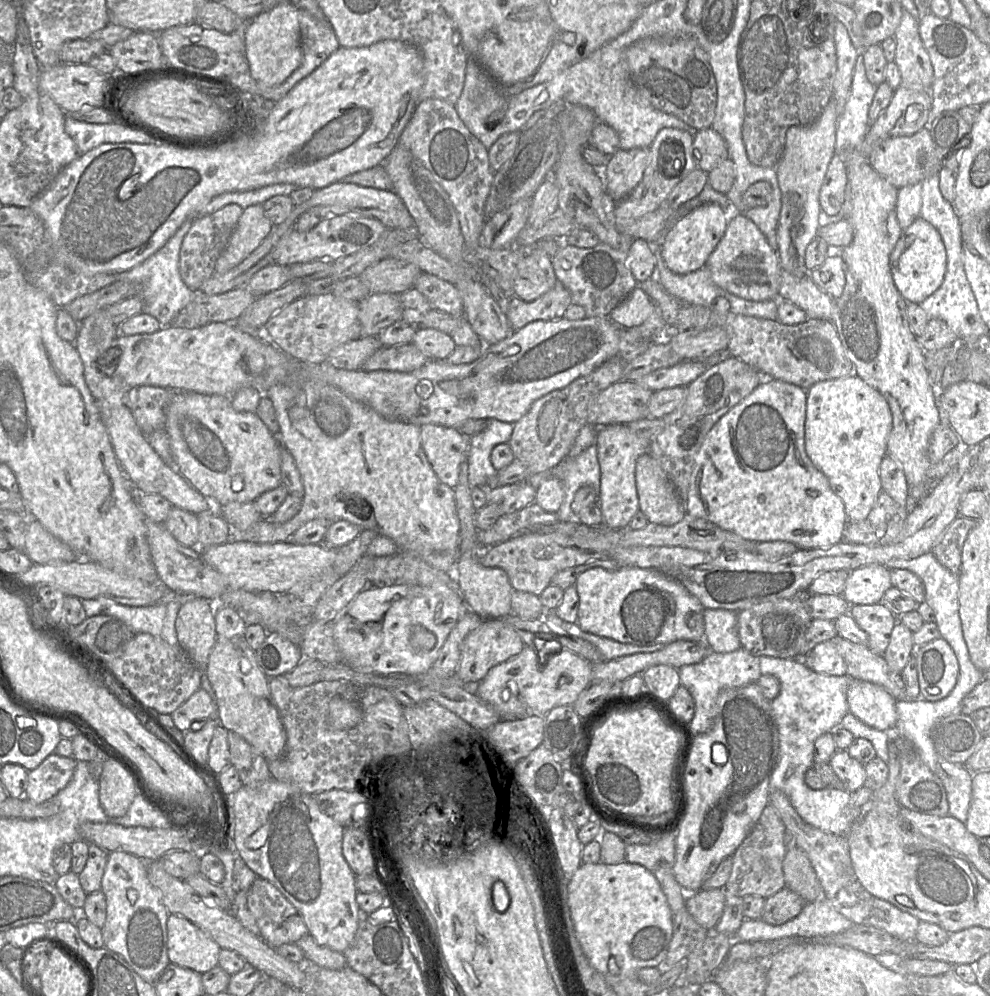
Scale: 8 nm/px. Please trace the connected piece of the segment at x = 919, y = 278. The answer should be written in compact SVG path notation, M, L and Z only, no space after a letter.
M922 217L916 218L902 231L890 254L890 268L898 291L907 302L922 303L942 284L947 254L938 230Z

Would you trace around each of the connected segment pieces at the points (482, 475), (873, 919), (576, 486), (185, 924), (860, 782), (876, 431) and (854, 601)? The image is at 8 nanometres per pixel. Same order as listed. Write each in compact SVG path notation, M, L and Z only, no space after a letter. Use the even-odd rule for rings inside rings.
M486 419L485 429L469 438L469 482L472 487L485 489L498 487L494 485L497 470L493 467L490 456L493 448L511 439L514 424L496 419Z
M780 790L770 793L769 803L778 812L786 830L793 834L796 847L808 856L823 889L823 896L831 902L839 913L853 924L874 926L899 939L915 940L920 920L898 909L890 902L873 896L863 887L852 866L846 835L832 834L806 823L799 816L785 793Z
M594 443L578 456L565 458L556 467L536 475L531 475L528 482L536 489L549 477L558 478L564 488L565 497L558 511L558 519L562 522L570 522L575 519L571 510L571 504L576 492L583 486L593 488L599 497L600 492L600 466L597 457L597 447Z
M168 915L167 955L170 963L203 974L218 965L220 946L188 919Z
M837 750L828 763L843 783L844 790L854 793L865 785L865 765L852 758L846 750Z
M858 375L820 381L807 390L805 451L813 465L828 479L841 498L848 521L860 521L872 510L882 491L879 468L887 455L887 440L892 429L892 414L885 397Z
M869 564L850 571L842 596L850 605L878 604L891 587L890 569L882 564Z

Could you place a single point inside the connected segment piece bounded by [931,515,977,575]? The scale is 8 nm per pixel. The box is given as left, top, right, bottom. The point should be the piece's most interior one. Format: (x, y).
(948, 551)

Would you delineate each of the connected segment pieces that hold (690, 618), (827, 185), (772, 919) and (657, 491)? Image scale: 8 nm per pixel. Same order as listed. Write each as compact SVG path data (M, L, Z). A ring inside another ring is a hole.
M629 566L608 571L595 567L581 573L574 586L579 597L577 623L584 632L636 646L666 646L677 640L705 643L705 608L681 583L657 570Z
M834 154L826 171L819 194L821 210L829 216L840 216L847 185L846 164Z
M784 887L765 899L760 919L770 925L781 925L796 917L806 902L795 892Z
M647 453L636 461L635 480L639 510L649 523L671 526L683 519L683 499L658 461Z

